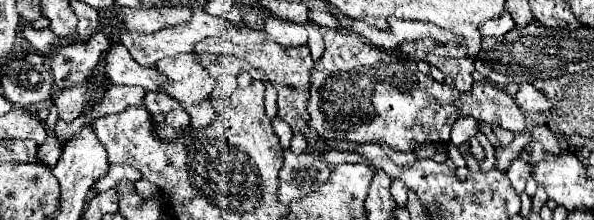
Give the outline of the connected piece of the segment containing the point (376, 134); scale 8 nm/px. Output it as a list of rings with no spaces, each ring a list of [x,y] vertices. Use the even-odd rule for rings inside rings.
[[[329,29],[325,33],[325,53],[321,61],[311,69],[311,125],[317,129],[323,139],[339,139],[353,143],[373,143],[383,141],[395,151],[411,151],[419,143],[449,143],[451,125],[459,115],[473,115],[475,119],[487,123],[489,127],[503,127],[513,133],[521,133],[525,129],[525,117],[521,109],[517,109],[513,97],[509,97],[503,89],[491,83],[475,83],[471,91],[459,93],[457,89],[447,87],[445,83],[433,81],[431,75],[423,75],[417,65],[401,55],[385,53],[373,45],[369,45],[357,33],[339,33]]]

